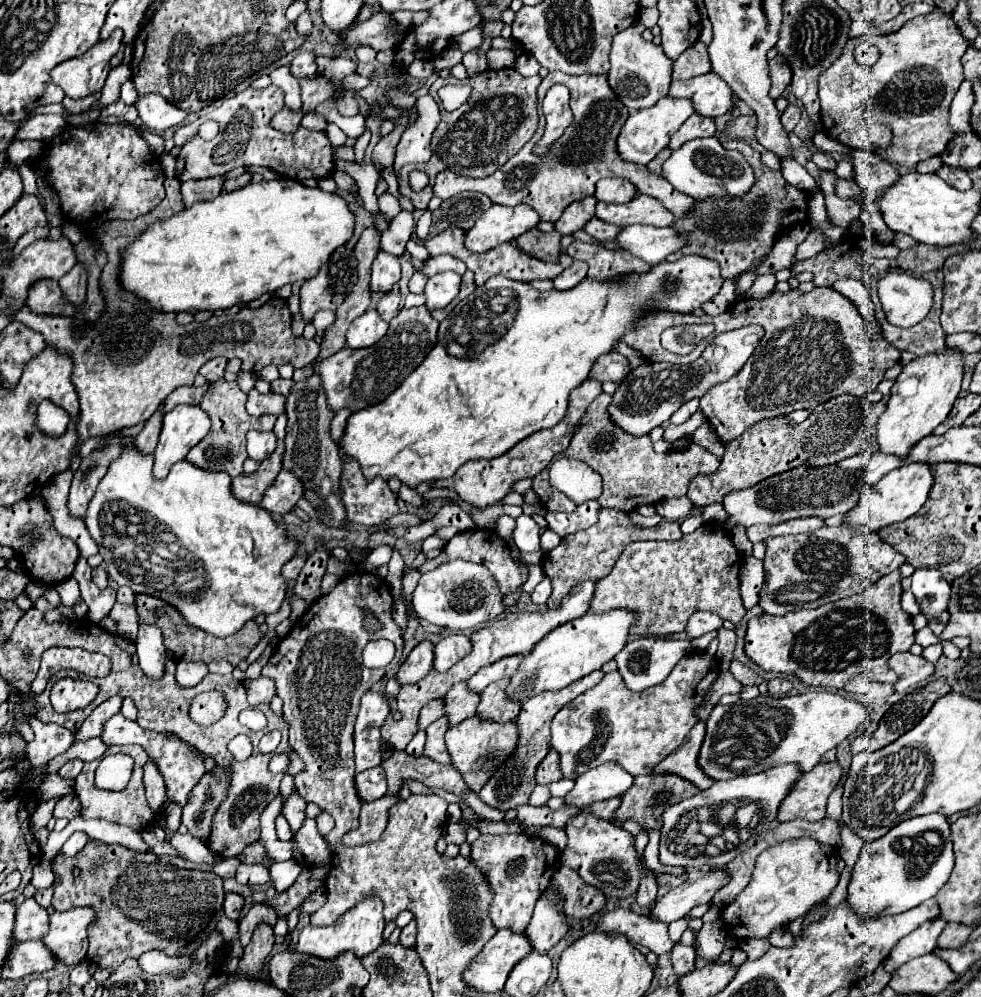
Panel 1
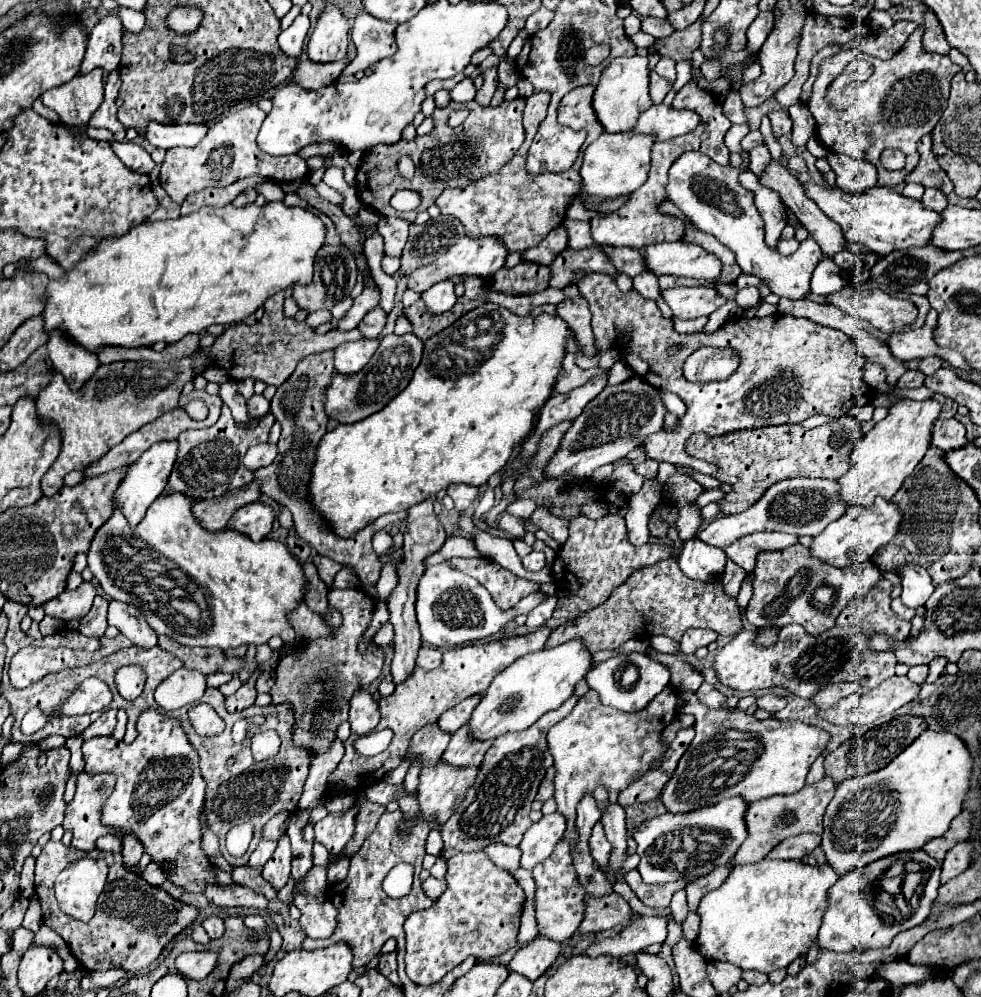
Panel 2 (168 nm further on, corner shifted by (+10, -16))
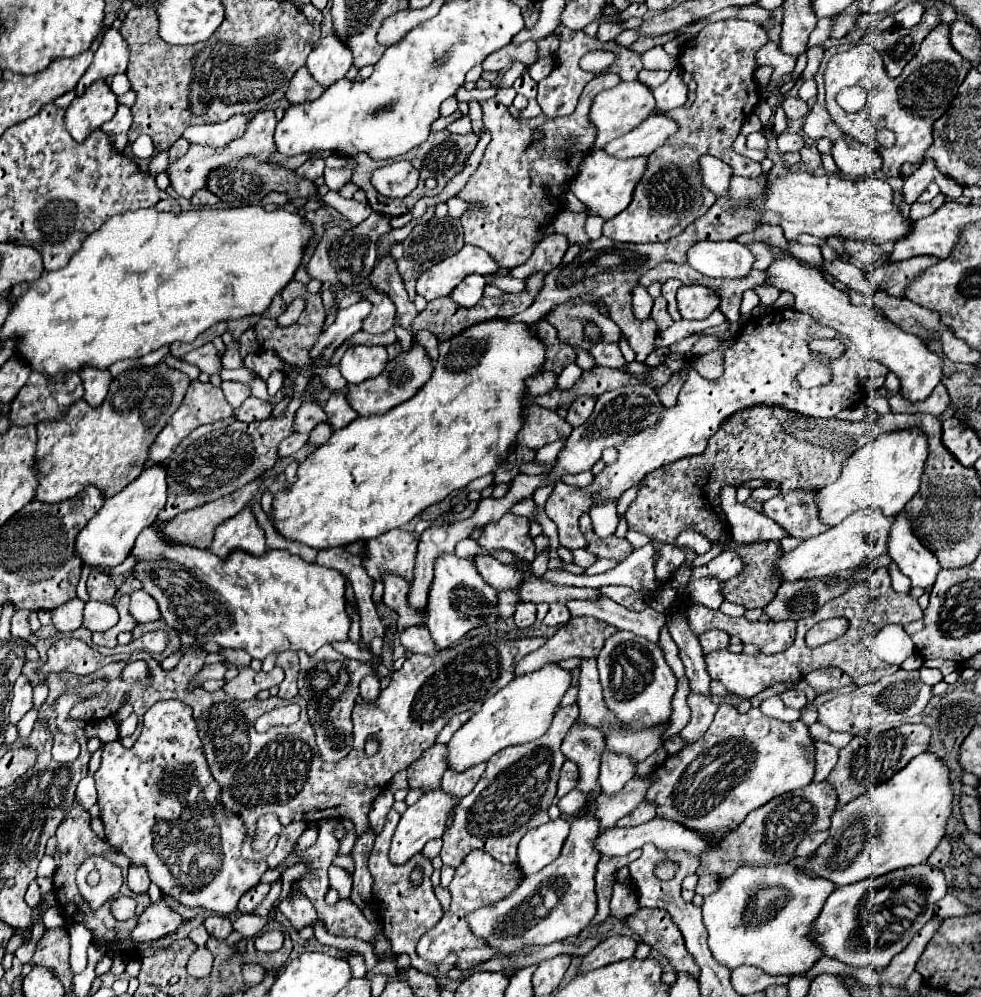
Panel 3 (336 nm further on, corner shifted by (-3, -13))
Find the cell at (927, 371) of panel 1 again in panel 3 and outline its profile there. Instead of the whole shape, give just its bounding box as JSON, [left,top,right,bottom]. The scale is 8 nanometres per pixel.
[819,427,929,525]

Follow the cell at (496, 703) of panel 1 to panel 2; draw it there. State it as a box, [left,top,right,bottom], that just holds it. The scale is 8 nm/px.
[442,728,492,768]

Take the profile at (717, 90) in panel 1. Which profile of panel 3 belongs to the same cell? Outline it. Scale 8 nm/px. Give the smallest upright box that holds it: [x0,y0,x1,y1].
[605,113,677,159]

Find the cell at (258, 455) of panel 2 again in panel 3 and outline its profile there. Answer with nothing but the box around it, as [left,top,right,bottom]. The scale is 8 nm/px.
[277,433,309,457]

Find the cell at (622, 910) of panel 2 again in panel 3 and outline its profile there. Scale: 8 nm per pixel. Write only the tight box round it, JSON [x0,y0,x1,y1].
[625,909,699,977]

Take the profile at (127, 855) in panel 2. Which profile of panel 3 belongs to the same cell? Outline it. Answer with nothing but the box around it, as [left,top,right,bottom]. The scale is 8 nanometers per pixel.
[127,865,149,893]

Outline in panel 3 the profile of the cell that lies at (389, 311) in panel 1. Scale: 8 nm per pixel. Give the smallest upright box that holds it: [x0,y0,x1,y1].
[363,291,395,333]

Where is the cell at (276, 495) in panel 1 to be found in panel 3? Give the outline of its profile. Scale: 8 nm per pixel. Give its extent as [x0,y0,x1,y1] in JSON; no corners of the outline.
[209,505,265,557]

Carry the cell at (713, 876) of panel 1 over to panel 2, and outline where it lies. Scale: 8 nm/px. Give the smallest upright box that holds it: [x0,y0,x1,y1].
[584,916,668,958]

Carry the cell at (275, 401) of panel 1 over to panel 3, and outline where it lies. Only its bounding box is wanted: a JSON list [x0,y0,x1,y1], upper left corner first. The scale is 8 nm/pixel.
[221,381,251,409]

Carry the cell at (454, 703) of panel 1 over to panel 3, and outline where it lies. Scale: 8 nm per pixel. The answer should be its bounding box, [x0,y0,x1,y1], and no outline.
[407,743,447,789]

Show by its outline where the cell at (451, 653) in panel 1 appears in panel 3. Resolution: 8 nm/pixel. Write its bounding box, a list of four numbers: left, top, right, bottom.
[401,627,437,655]

